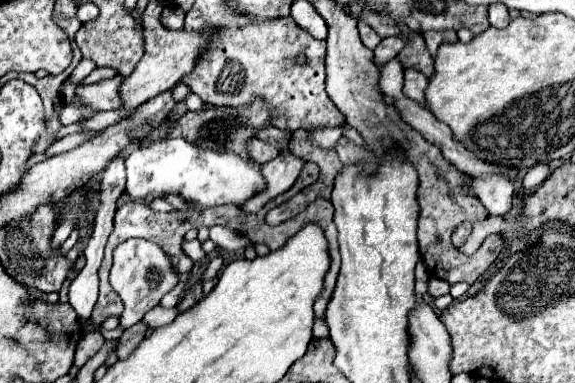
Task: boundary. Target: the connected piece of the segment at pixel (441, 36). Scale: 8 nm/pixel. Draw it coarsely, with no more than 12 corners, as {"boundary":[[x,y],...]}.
{"boundary":[[454,31],[424,33],[428,51],[436,57],[440,45],[458,41]]}

